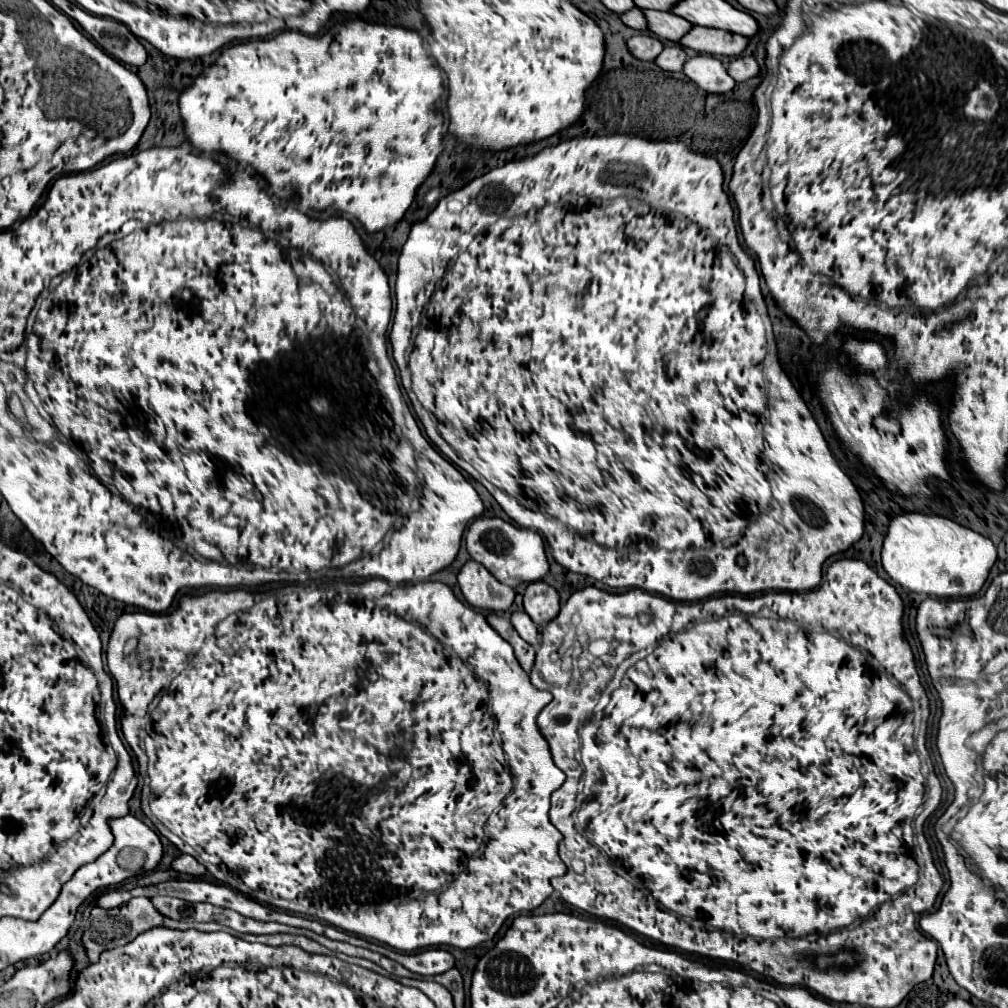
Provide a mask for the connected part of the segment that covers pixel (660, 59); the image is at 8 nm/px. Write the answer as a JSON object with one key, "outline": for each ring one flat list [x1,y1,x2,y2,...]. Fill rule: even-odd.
{"outline":[[680,45,674,47,666,47,658,57,656,57,656,65,664,71,682,71,684,61,686,61,686,53]]}

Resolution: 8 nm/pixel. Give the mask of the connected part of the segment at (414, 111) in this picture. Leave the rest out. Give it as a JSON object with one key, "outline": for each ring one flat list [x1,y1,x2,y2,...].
{"outline":[[350,21,346,25,334,25,322,37,310,37,296,31,284,31,270,39,252,39,252,41,238,43,234,47,224,49,220,59,208,69,204,69,204,73,190,87,184,89,184,93,180,95,180,115,184,119,184,131,188,135,188,141,196,149,200,149,202,155,207,156,206,151,224,151,226,155,234,157,238,167,254,168,254,172,267,181,272,191,298,193,302,203,320,211,338,209,348,215,354,215,356,219,362,221,364,229,372,233,402,219,402,215,414,201,416,189,428,177,438,155,442,153,444,119,440,113,434,113,434,103,440,99,440,95,442,95,440,71,432,67,424,51,422,37,418,33,412,33,402,27,368,25,362,21]]}

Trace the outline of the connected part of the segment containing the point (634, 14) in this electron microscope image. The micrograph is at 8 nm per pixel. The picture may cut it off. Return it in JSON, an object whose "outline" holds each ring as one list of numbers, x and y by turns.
{"outline":[[634,7,628,13,622,13,620,19,628,27,634,27,634,29,640,29,640,31,646,31,648,29,648,21,646,21,646,17,644,17,644,13,642,13,640,7]]}

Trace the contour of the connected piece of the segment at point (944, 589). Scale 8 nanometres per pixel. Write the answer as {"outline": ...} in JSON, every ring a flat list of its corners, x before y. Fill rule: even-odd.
{"outline":[[904,513,893,517,884,539,882,547,882,567,890,575,890,579,910,591,924,593,930,597,970,597,976,595,982,585,988,579,990,567,996,561,996,547,994,543,968,529,968,527,958,525,946,517,938,515,924,515,924,513]]}

